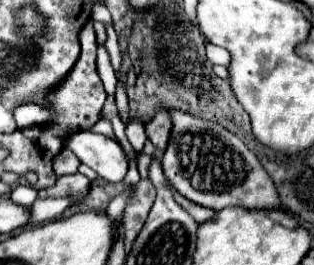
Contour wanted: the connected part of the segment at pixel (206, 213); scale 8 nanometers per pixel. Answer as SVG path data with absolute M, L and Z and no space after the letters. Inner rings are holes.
M174 191L174 199L178 201L178 205L182 207L182 209L186 209L198 223L204 223L204 221L208 221L216 211L212 211L212 209L206 209L206 207L202 207L202 205L196 205L196 203L192 203L192 201L188 201L188 199L184 199L178 191Z

